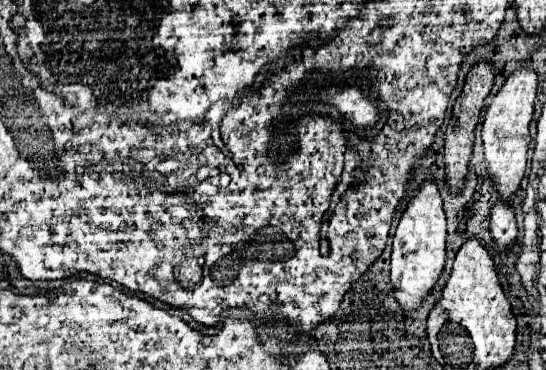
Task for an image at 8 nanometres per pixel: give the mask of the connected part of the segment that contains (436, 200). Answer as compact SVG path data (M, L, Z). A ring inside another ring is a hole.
M424 179L420 189L410 199L402 219L396 227L392 241L392 285L394 295L400 301L402 309L416 309L428 291L438 281L444 261L446 261L446 215L442 209L442 197L438 191L438 183L434 179Z

